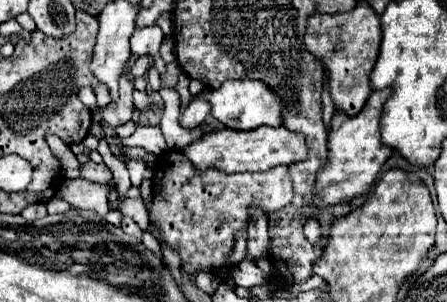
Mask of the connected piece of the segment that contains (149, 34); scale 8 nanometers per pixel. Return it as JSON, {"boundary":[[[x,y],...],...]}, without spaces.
{"boundary":[[[151,25],[151,27],[143,27],[143,29],[135,29],[133,33],[133,55],[153,55],[155,67],[160,75],[165,73],[166,64],[159,55],[159,45],[163,41],[163,31],[159,25]]]}

